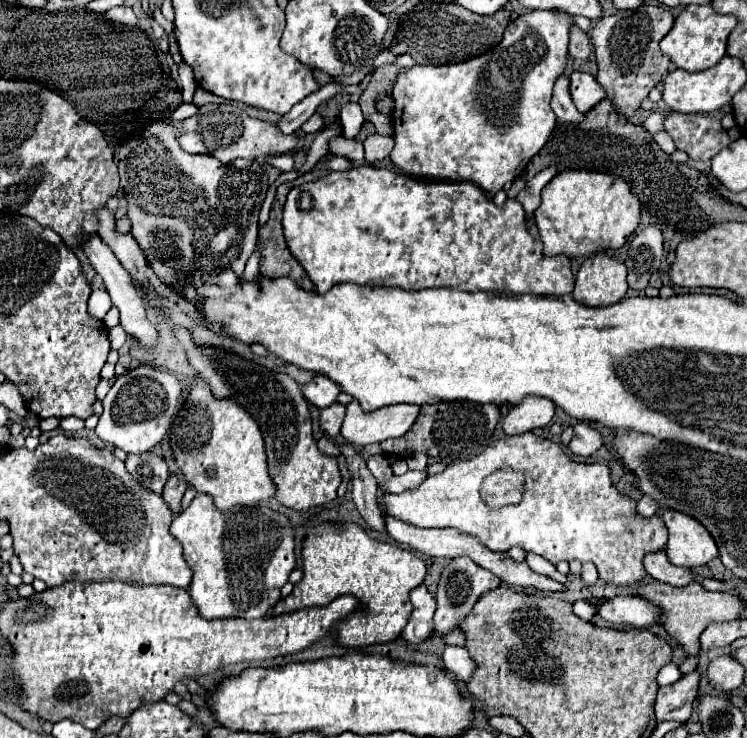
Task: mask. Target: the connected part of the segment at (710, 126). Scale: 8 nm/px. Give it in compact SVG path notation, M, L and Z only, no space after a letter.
M670 111L664 119L664 131L674 139L676 149L694 161L710 161L728 143L728 131L708 113Z

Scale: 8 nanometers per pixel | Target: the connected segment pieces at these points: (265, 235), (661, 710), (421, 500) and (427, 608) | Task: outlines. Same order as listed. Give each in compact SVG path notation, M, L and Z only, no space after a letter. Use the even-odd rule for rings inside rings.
M282 183L276 191L276 199L270 211L270 219L260 227L258 233L258 245L260 245L260 273L268 277L294 277L304 289L314 289L314 283L302 269L302 265L296 261L296 257L290 253L284 233L282 233L282 207L286 201L288 191L294 187L294 183Z
M694 671L668 687L660 687L656 699L656 719L688 721L698 693L698 683L700 683L700 673Z
M524 433L516 437L500 439L492 445L488 445L486 451L476 455L468 461L458 461L454 465L448 465L442 473L428 475L418 487L404 491L404 493L384 493L378 499L378 505L384 509L386 515L400 519L404 523L410 523L414 527L454 527L468 535L478 537L484 545L488 545L492 551L508 551L514 545L520 545L526 553L534 551L542 557L546 557L552 563L558 561L592 561L598 569L600 579L604 579L608 585L616 587L634 587L640 585L646 577L646 571L642 567L644 553L660 551L666 545L668 533L664 527L664 521L654 515L652 519L644 519L636 513L636 501L620 495L616 487L612 485L610 469L600 463L576 463L572 461L558 443L550 439L542 439L534 433ZM498 467L514 469L526 473L526 491L518 505L508 505L500 509L492 509L486 505L486 501L480 495L480 483L484 477L488 477Z
M426 585L416 587L410 593L410 601L412 601L412 615L406 623L406 627L402 629L400 637L408 643L424 643L432 637L432 631L434 631L432 615L436 609L436 601L430 595L430 591L426 589Z

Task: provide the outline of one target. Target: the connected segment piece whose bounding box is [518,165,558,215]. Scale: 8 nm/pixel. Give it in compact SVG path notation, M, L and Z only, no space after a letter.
M550 165L546 169L542 169L540 173L536 173L530 181L526 181L526 187L518 193L518 199L524 207L524 211L530 215L536 211L536 207L540 205L540 191L544 189L544 185L558 173L556 165Z

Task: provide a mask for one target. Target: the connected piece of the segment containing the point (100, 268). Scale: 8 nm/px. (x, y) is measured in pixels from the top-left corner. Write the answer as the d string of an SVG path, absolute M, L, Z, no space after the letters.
M98 233L88 235L88 239L82 243L82 249L84 249L86 257L90 259L90 263L94 265L96 273L102 277L102 281L104 281L110 297L112 297L114 307L118 307L118 311L120 311L120 325L126 329L126 333L132 333L132 335L134 335L136 339L140 339L144 345L152 345L152 343L156 341L156 329L152 327L152 323L150 323L148 317L146 317L146 303L144 303L144 299L138 295L138 291L134 289L128 271L120 265L120 261L118 261L116 255L110 251L110 247L108 247L106 243L102 243L102 239L100 239Z

